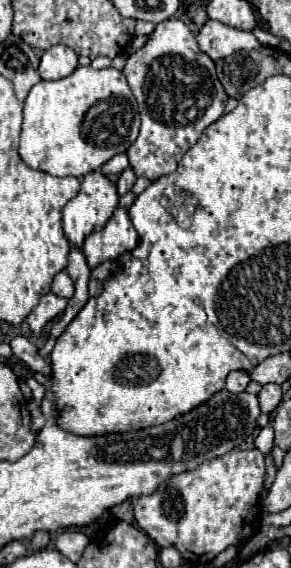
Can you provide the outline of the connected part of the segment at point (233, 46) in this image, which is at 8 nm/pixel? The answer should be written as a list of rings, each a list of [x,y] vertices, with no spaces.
[[[207,20],[205,22],[205,26],[197,34],[197,42],[199,42],[199,48],[211,60],[227,58],[233,52],[253,50],[253,48],[261,46],[253,32],[237,30],[237,28],[225,26],[225,24],[217,22],[217,20]]]

